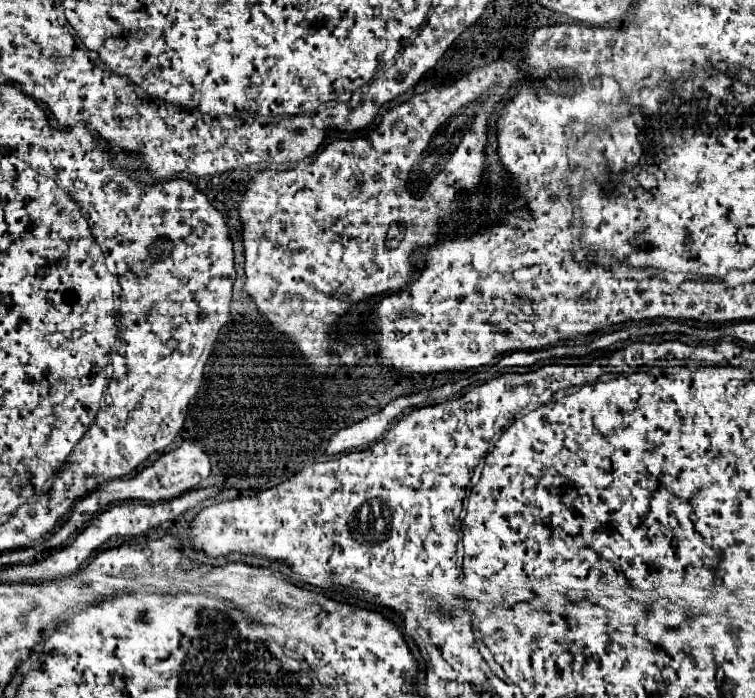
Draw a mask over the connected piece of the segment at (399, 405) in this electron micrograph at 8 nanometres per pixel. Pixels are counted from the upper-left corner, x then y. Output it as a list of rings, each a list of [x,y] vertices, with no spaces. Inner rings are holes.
[[[424,393],[398,397],[396,401],[392,401],[382,411],[366,417],[364,421],[352,425],[352,427],[346,427],[346,429],[338,431],[330,439],[326,451],[330,455],[336,455],[336,453],[344,453],[344,451],[368,445],[368,443],[380,439],[388,431],[388,425],[392,425],[398,417],[402,417],[406,409],[416,409],[416,407],[422,407],[422,405],[424,405]]]

